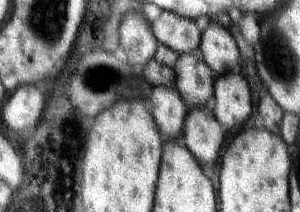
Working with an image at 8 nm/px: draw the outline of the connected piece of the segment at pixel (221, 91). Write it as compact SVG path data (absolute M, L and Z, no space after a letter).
M234 72L214 80L212 110L224 132L244 124L252 114L248 82Z

